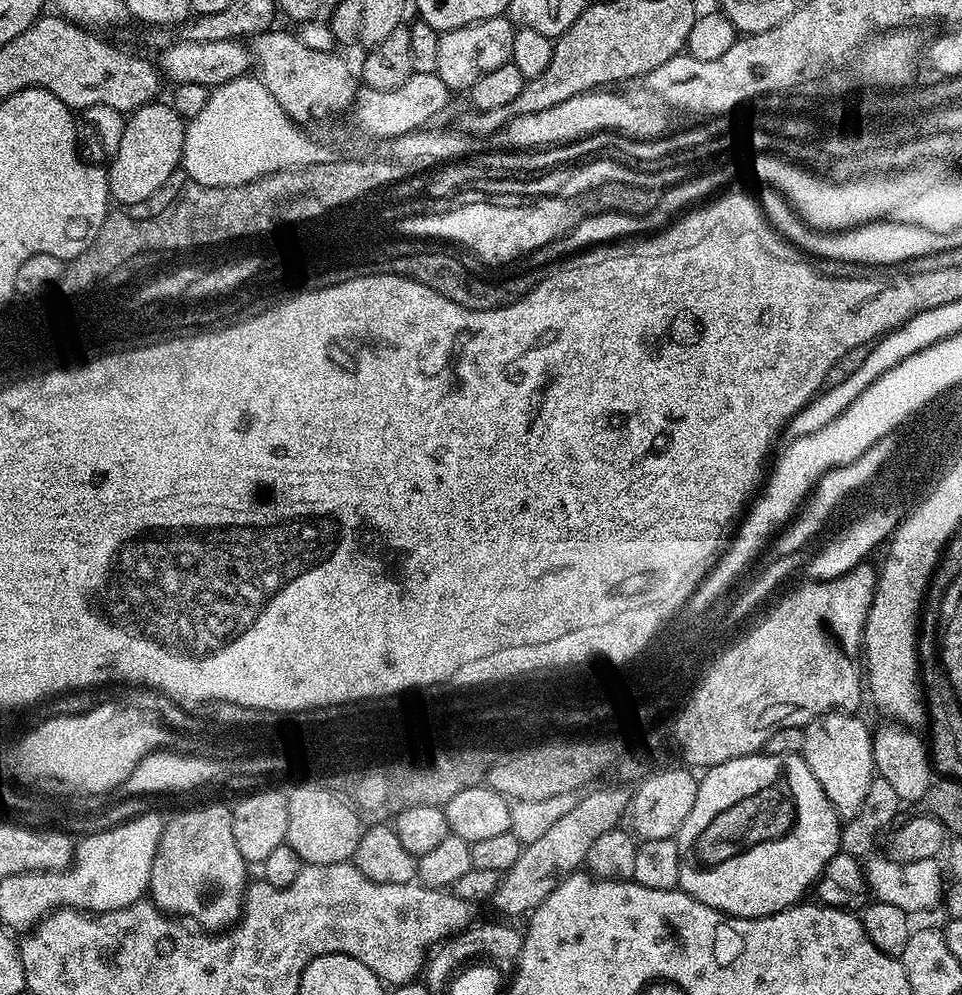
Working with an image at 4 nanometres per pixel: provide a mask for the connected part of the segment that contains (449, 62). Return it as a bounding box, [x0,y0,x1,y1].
[436,14,516,93]

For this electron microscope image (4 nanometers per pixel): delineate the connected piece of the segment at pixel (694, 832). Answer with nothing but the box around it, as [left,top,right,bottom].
[674,754,842,918]

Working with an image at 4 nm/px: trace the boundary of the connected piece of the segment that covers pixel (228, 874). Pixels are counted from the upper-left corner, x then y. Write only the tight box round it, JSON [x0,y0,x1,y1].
[148,802,250,930]

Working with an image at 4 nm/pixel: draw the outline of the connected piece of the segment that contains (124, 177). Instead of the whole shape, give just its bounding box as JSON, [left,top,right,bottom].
[108,116,186,206]

